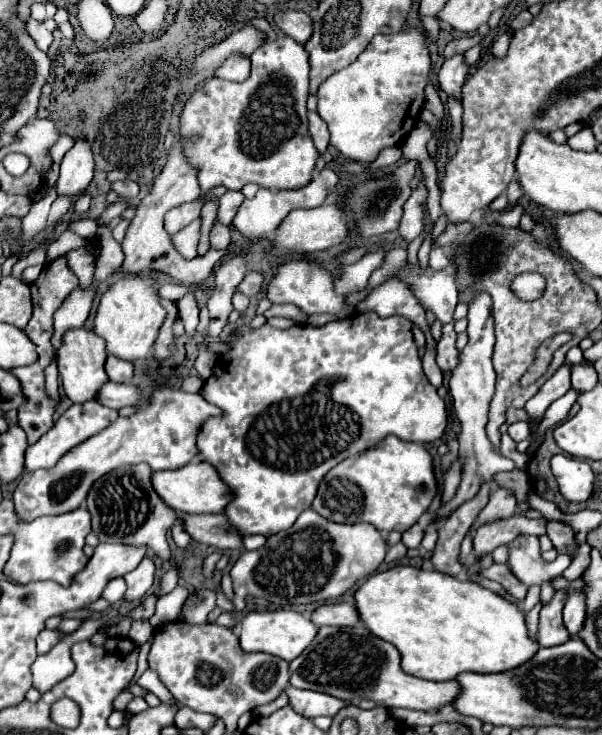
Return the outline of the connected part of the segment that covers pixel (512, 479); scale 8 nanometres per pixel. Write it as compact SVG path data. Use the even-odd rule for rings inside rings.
M514 469L510 472L501 472L496 474L493 479L500 488L512 489L515 492L518 505L522 511L530 509L526 501L526 493L530 485L525 470Z

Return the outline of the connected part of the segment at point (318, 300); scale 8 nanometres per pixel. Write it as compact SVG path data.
M292 261L282 265L274 279L268 283L266 297L272 303L292 303L302 309L306 315L314 313L340 313L344 309L344 297L334 291L334 275L318 265L310 265L306 261Z

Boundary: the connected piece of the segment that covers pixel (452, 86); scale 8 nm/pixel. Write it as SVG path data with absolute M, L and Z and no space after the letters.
M464 53L446 59L438 73L440 89L444 89L448 95L454 95L460 99L460 89L466 81L468 73L470 73L470 65L464 61Z

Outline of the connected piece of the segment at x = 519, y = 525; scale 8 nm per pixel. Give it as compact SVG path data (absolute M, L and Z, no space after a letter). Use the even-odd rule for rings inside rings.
M512 515L508 519L498 519L496 523L484 523L474 533L474 551L484 555L496 547L520 537L520 535L544 535L546 519L528 519L522 515Z

